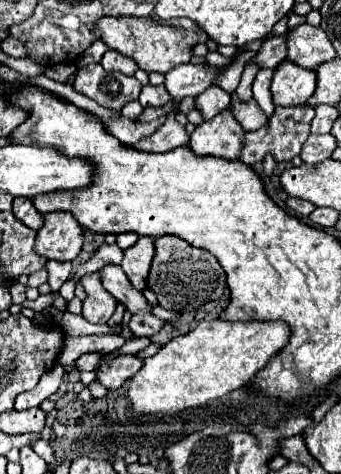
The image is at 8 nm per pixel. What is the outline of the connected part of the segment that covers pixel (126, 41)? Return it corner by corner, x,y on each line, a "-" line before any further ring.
103,17
97,23
101,39
109,49
115,49
127,57
131,57
141,69
147,73
167,73
179,63
189,63
193,55
193,47
199,43
199,35
191,29
177,29
157,23
153,17

